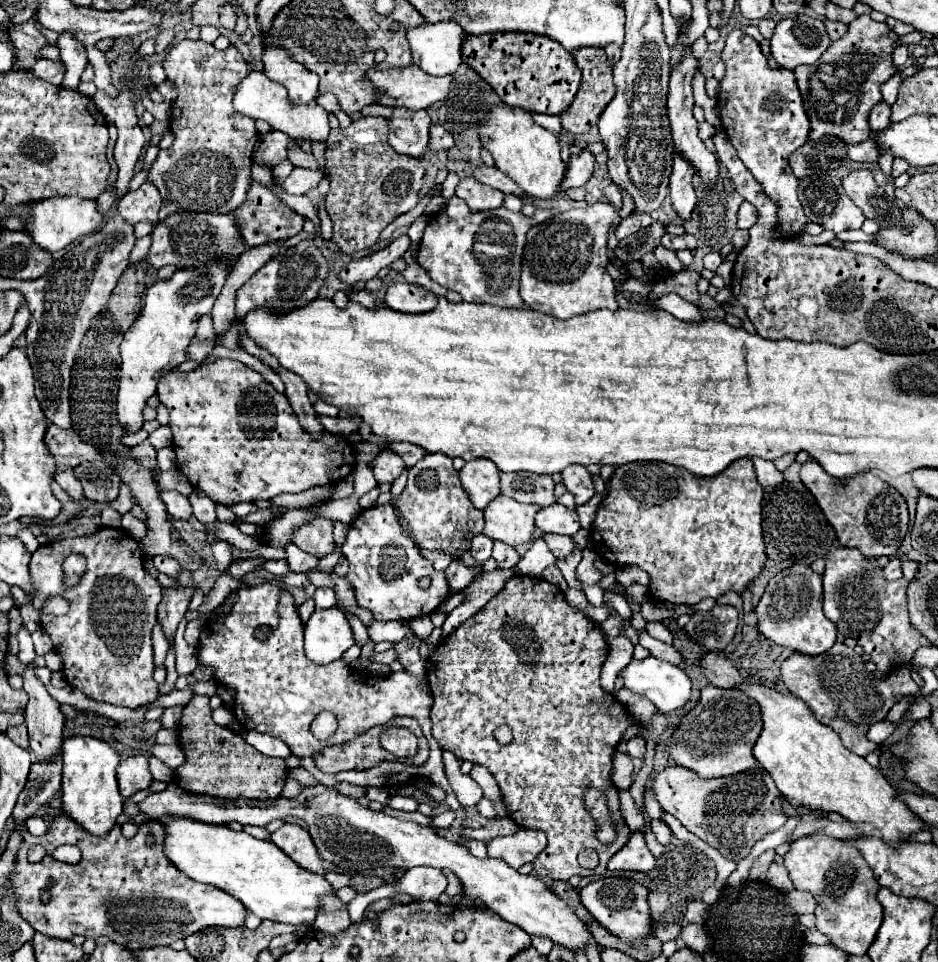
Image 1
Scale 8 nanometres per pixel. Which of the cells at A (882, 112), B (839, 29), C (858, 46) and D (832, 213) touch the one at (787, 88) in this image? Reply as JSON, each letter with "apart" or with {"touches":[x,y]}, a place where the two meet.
{"A":"apart","B":"apart","C":{"touches":[803,103]},"D":{"touches":[800,202]}}

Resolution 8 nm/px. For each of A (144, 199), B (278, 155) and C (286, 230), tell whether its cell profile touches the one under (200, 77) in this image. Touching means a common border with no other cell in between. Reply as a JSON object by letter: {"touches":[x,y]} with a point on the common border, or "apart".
{"A":{"touches":[157,190]},"B":{"touches":[254,147]},"C":{"touches":[244,198]}}

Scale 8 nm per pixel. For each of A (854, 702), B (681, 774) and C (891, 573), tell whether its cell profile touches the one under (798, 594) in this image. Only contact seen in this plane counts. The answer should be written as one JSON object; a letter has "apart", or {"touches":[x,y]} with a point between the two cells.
{"A":{"touches":[815,655]},"B":"apart","C":"apart"}

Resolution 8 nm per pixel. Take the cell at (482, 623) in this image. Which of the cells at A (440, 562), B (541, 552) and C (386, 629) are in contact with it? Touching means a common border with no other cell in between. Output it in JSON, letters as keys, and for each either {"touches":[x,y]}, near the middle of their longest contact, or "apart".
{"A":"apart","B":{"touches":[527,575]},"C":"apart"}

